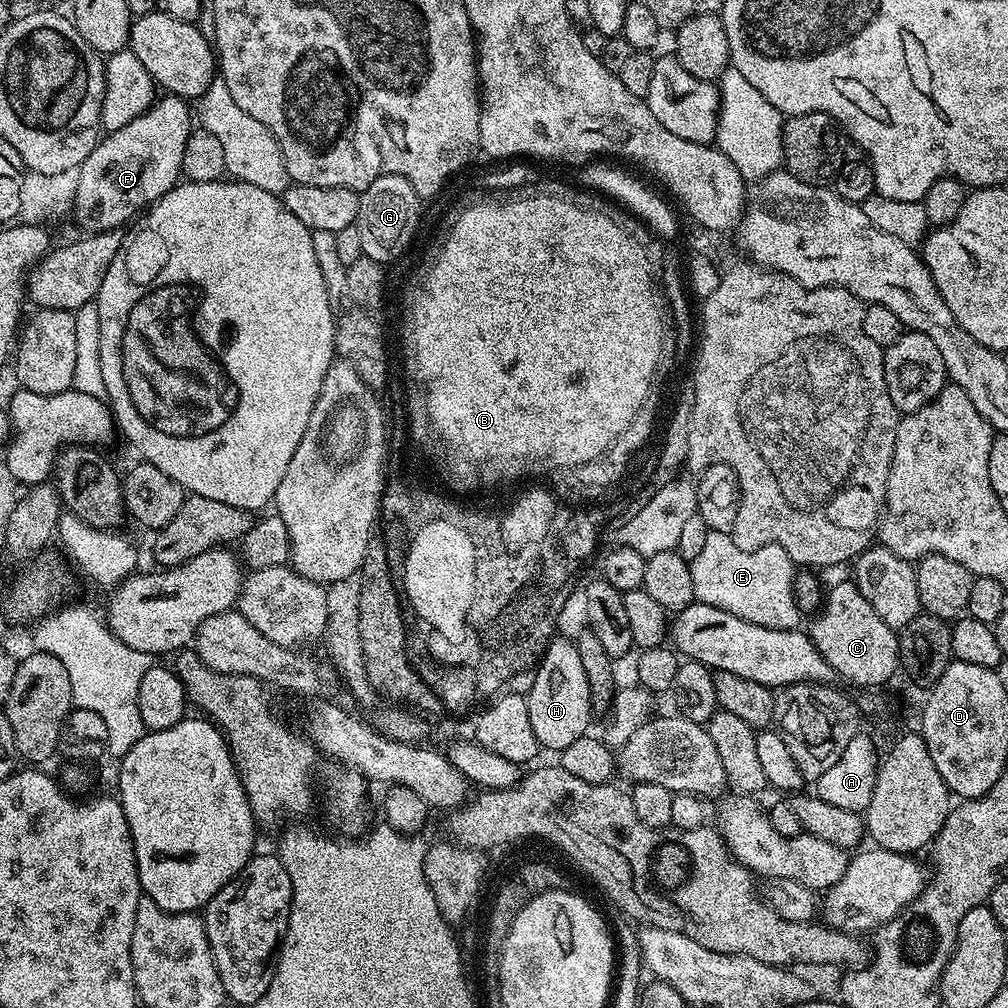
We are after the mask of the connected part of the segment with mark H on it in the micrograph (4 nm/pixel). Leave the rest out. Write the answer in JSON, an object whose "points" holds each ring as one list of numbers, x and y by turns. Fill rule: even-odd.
{"points":[[553,638,543,656,539,660,539,668,533,679,533,685,526,693,530,710,530,726,534,730,534,738,538,738,541,749,559,754,563,748,570,746,577,738,582,738,589,731,588,723,594,719,592,699,590,698,590,682,586,682,586,670,582,666,582,654,578,654,575,643,567,638]]}

